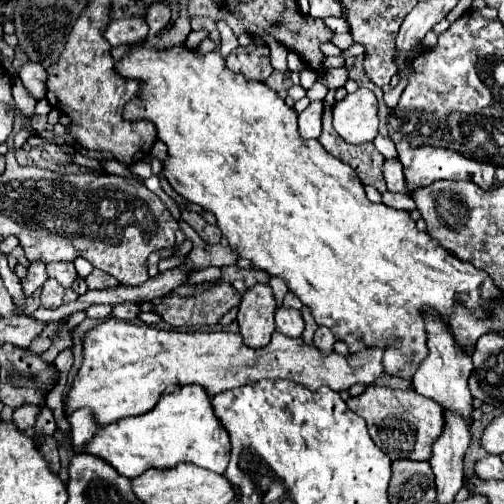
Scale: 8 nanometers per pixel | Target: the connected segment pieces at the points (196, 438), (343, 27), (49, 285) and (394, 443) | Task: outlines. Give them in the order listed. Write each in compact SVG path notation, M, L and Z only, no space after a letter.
M182 386L168 394L164 392L154 410L142 416L122 418L106 424L106 428L94 420L90 408L80 408L68 414L66 420L70 424L72 450L76 454L98 456L126 478L136 478L150 468L174 468L178 462L190 462L224 474L230 460L230 438L210 408L210 396L194 386Z
M324 18L322 22L324 22L332 32L336 32L336 34L344 34L344 32L350 30L348 24L346 24L346 20L342 20L342 18Z
M46 280L42 286L42 306L44 308L58 308L64 298L64 288L56 280Z
M372 384L346 404L366 420L374 444L378 444L378 448L382 448L392 460L430 460L430 444L436 440L444 424L442 406L438 402L418 396L414 390L394 390Z

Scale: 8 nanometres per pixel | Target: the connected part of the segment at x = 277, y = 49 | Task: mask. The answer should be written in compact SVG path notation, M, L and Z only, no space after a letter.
M262 34L260 36L257 36L257 38L266 42L268 47L270 48L270 61L272 67L275 70L289 72L289 70L287 69L288 49L285 46L280 45L279 42L277 42L268 34Z

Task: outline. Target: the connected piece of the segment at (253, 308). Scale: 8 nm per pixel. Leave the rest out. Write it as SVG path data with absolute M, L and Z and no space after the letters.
M258 282L244 292L238 310L238 324L240 324L240 336L244 338L246 346L262 348L270 342L270 336L276 330L274 310L276 300L268 284Z

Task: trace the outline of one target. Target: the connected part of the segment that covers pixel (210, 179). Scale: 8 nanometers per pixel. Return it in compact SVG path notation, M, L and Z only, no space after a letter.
M142 42L140 44L132 44L128 52L124 52L122 60L116 62L114 68L122 78L126 80L138 80L140 88L136 98L132 98L126 106L124 106L124 114L122 118L128 122L136 122L136 120L150 120L156 126L156 136L160 142L166 144L168 148L168 158L164 160L164 176L170 182L170 186L186 200L192 204L198 204L200 208L212 212L218 220L218 228L222 230L222 234L228 238L228 244L232 248L238 250L238 254L242 258L252 260L252 266L258 270L264 270L268 274L278 274L286 280L290 292L294 292L304 306L308 306L312 310L312 316L316 320L318 326L326 326L332 330L332 334L336 336L336 340L344 340L350 348L350 352L359 352L369 349L380 340L388 341L388 338L398 338L402 342L400 348L388 348L384 352L384 372L390 376L402 376L402 378L412 378L414 372L418 370L420 362L426 358L428 346L426 346L426 332L424 332L424 320L420 316L420 308L424 304L430 304L434 308L438 308L444 316L448 316L452 312L454 302L460 302L468 312L472 312L478 318L484 318L486 312L480 308L482 304L490 304L496 302L500 298L500 290L494 286L494 282L490 280L490 276L478 268L474 268L472 264L466 264L454 256L450 256L448 252L442 252L442 248L438 248L438 244L434 244L434 240L430 240L426 236L426 232L420 232L416 228L416 222L410 218L410 214L406 210L394 210L388 208L386 204L374 204L366 198L364 194L364 184L358 180L356 172L348 166L342 164L338 158L330 156L320 144L318 140L304 140L298 134L298 126L296 126L296 110L286 106L286 102L282 98L276 96L274 90L270 90L266 84L256 82L256 80L246 80L242 74L236 74L232 70L226 68L224 58L218 52L206 52L200 54L198 46L186 46L186 42L166 48L166 50L156 50L156 48L144 48Z

